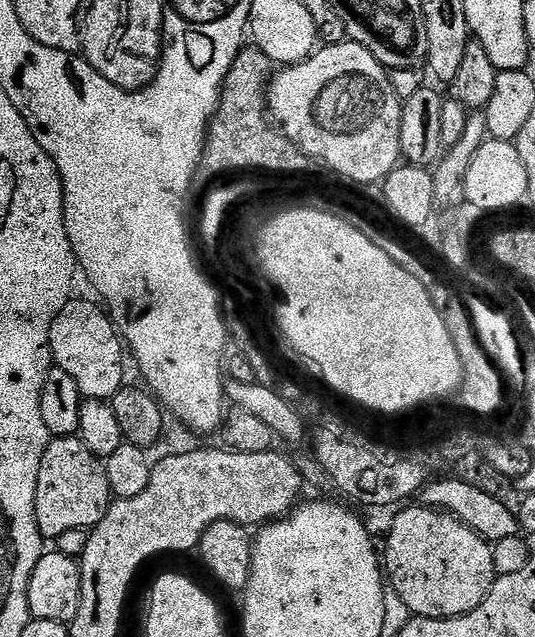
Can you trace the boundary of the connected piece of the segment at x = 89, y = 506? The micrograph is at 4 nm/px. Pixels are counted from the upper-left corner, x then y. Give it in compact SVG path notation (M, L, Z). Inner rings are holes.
M79 436L49 440L42 455L36 492L36 526L45 539L55 539L65 531L92 530L113 500L104 461L95 457Z

